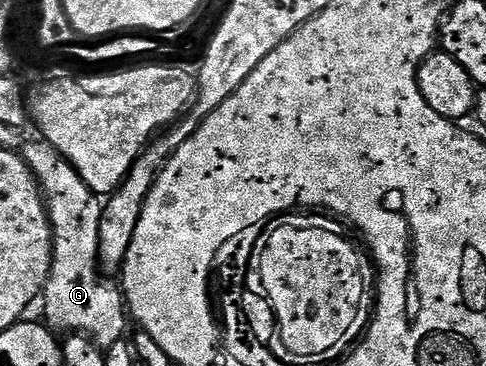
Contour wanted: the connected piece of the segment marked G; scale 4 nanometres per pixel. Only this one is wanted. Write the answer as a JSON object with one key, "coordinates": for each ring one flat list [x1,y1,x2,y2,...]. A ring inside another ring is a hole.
{"coordinates":[[35,141,22,150,22,157,40,183,52,225,52,267,42,295,43,321,53,331,68,330,64,332,85,335,101,350,109,350,125,337,124,329,130,326,130,315,121,287,117,283,115,286,113,279,102,273,100,225,104,207,86,180,74,172,71,164,50,143]]}

